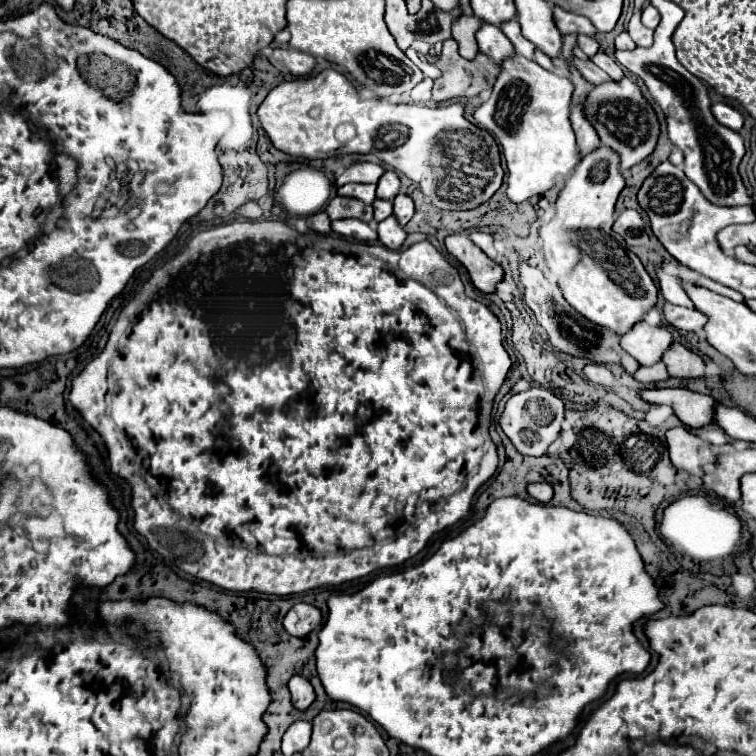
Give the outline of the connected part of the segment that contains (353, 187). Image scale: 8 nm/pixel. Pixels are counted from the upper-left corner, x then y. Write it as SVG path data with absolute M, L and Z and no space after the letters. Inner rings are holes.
M346 184L342 188L338 188L338 196L350 196L356 200L362 200L364 204L372 204L374 202L374 192L376 192L376 184Z

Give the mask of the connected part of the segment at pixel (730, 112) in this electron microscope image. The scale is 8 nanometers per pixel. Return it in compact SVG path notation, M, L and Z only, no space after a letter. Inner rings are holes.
M714 104L712 106L712 116L716 118L718 124L722 126L730 126L734 132L738 132L742 128L742 114L738 110L734 110L728 104Z

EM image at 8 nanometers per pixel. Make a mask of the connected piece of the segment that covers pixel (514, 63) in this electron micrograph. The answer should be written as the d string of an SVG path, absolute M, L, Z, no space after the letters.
M520 54L506 58L500 70L490 98L472 116L480 128L498 140L510 172L506 194L518 204L550 190L558 176L568 176L580 162L574 130L568 120L574 86L568 78L544 70Z

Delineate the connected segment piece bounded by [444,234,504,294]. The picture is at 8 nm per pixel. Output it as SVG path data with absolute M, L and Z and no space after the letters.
M450 234L444 240L444 246L460 264L466 266L466 270L470 272L472 284L480 292L484 294L496 292L496 284L502 282L504 278L504 270L500 264L490 260L466 234Z

